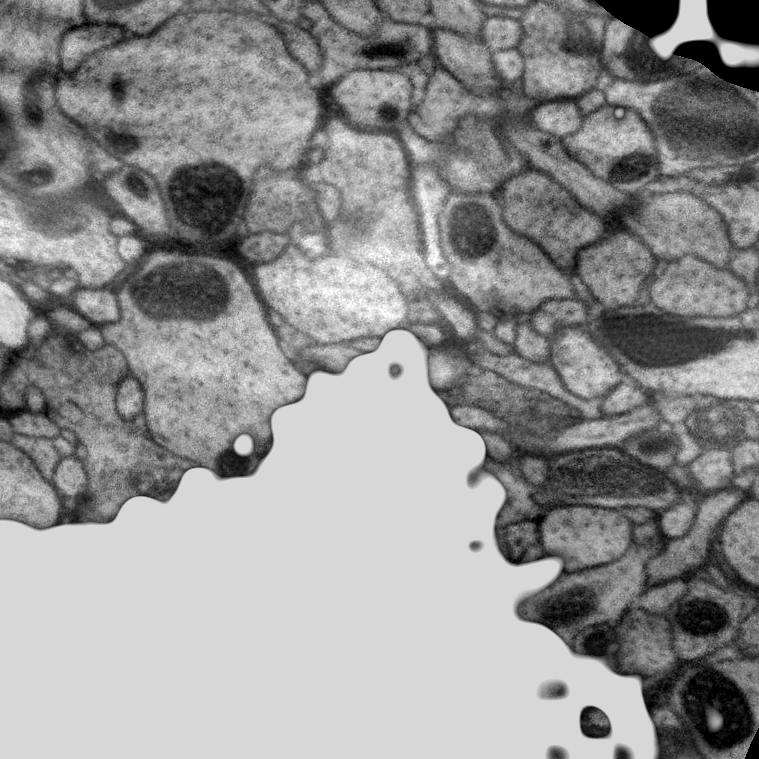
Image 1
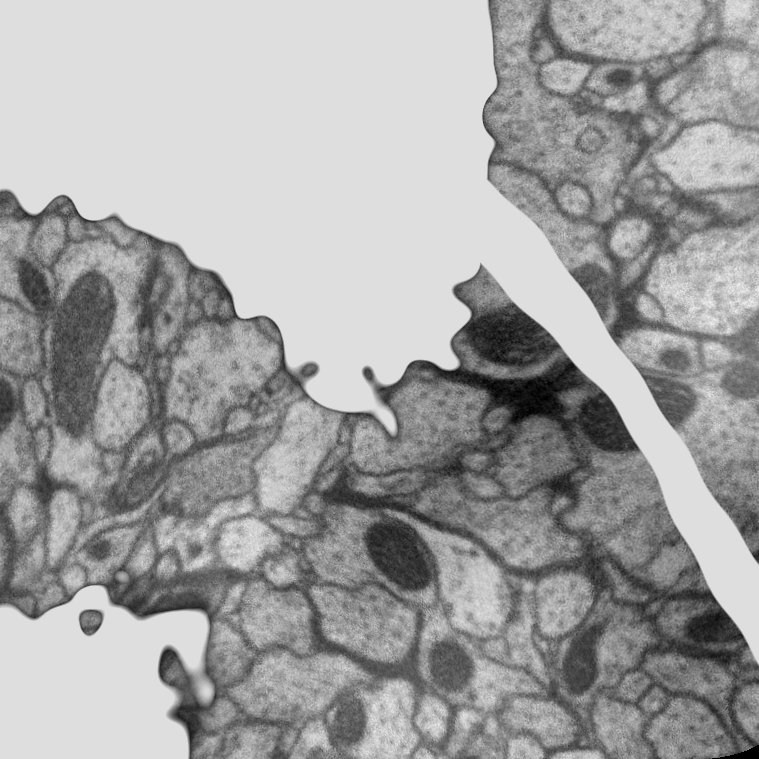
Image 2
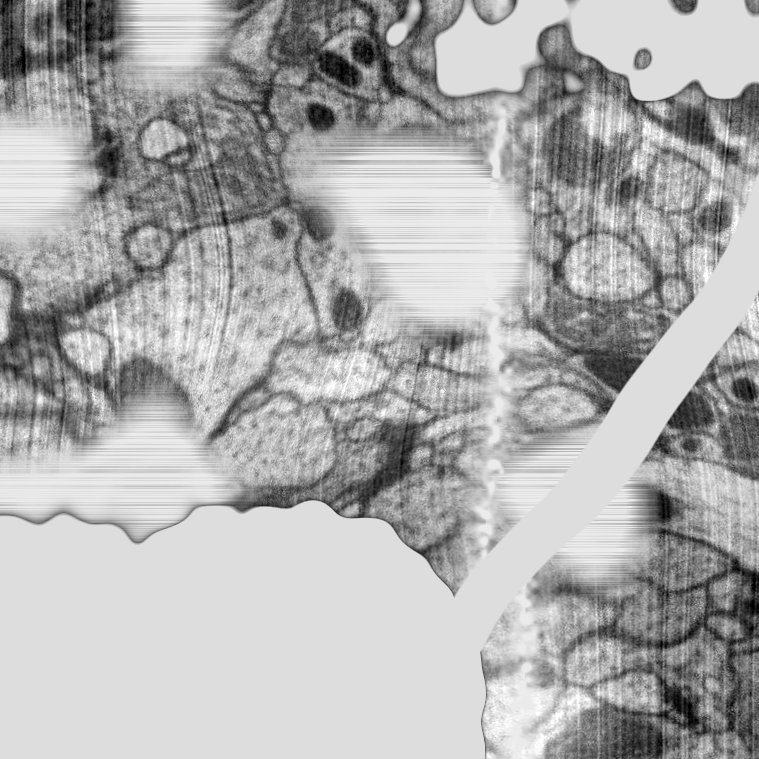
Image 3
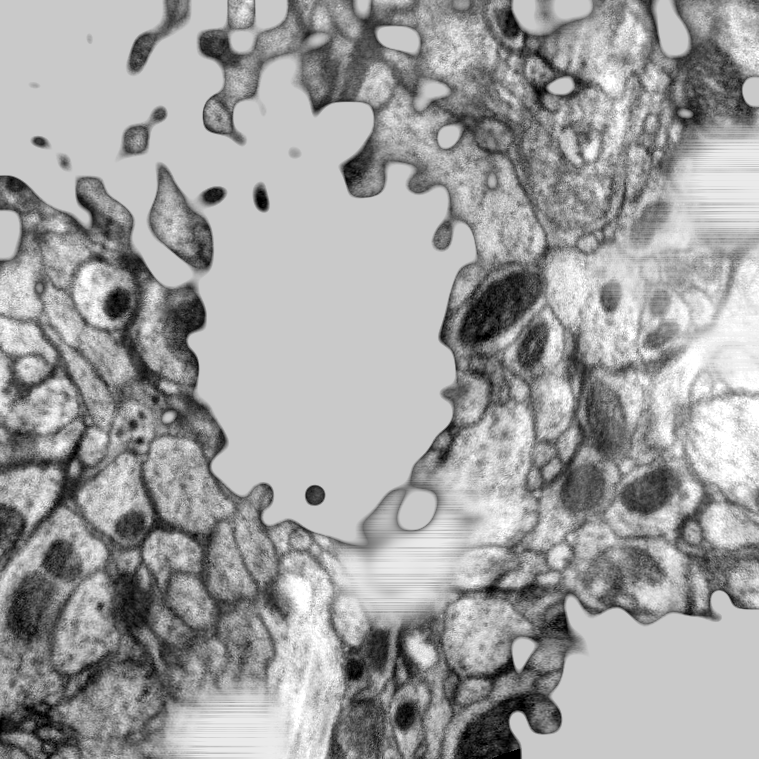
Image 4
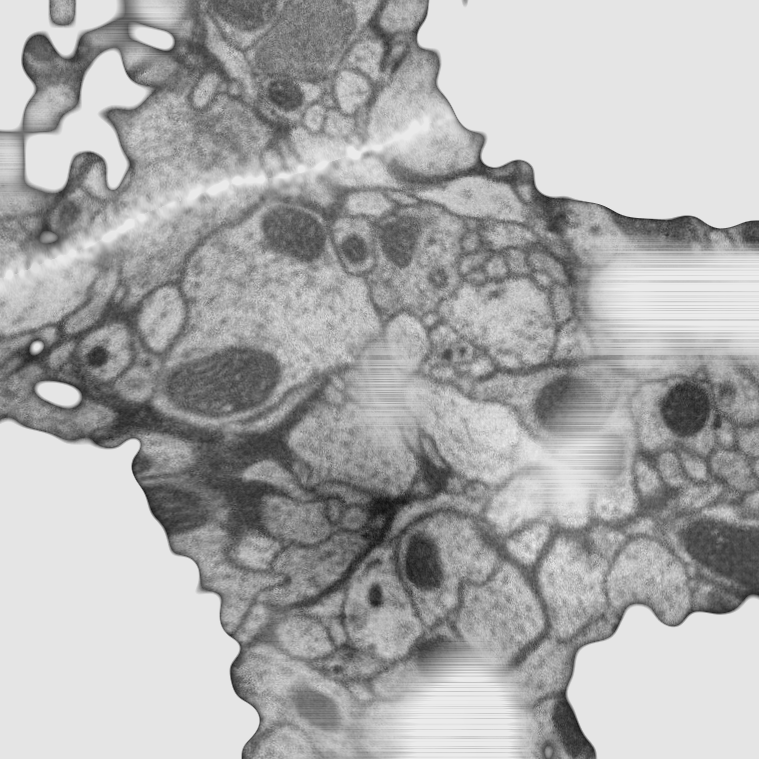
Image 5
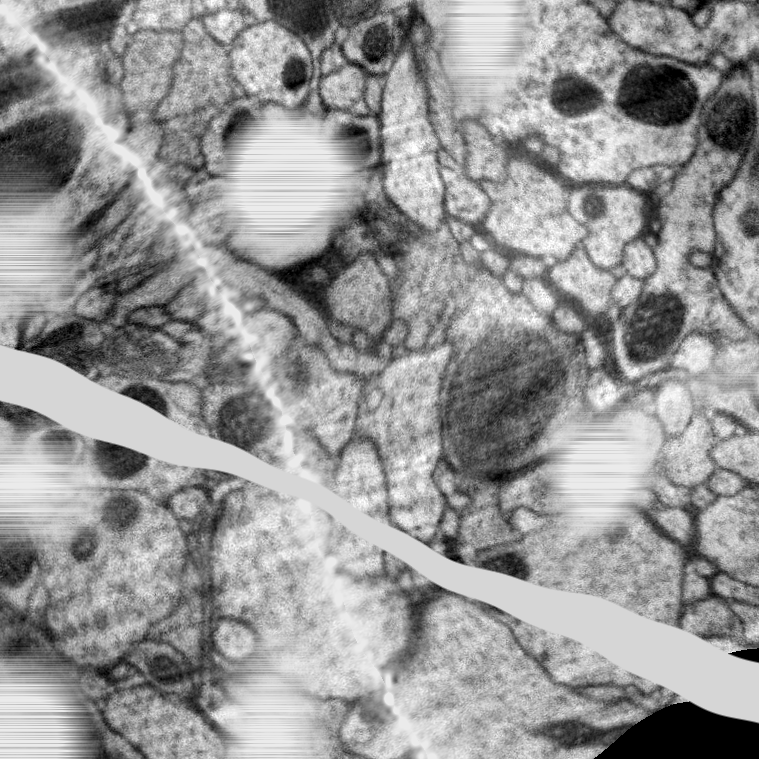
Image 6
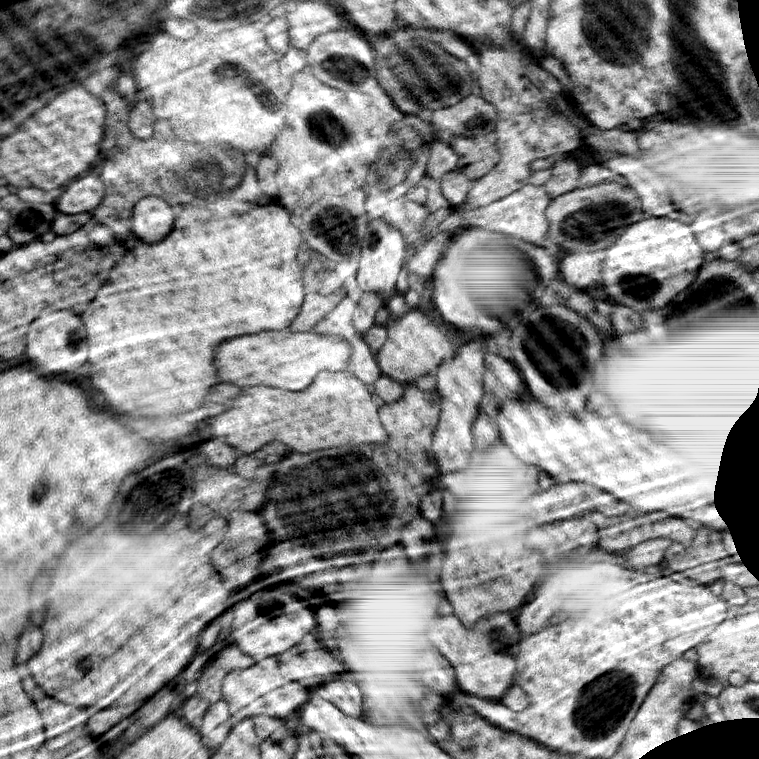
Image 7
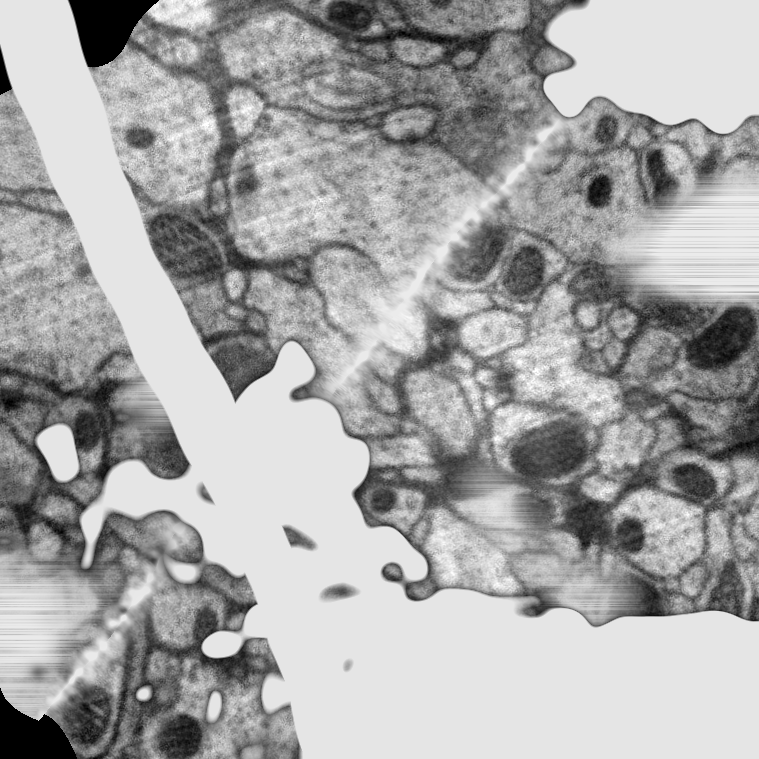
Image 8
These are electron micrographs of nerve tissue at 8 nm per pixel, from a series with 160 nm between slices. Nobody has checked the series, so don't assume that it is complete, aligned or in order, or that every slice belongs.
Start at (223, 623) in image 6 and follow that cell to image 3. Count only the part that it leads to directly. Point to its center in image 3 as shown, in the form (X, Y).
(150, 243)

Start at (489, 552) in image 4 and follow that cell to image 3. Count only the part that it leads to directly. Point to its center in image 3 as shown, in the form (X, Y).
(537, 277)

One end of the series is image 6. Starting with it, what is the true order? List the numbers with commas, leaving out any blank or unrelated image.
6, 7, 8, 4, 3, 1, 2, 5

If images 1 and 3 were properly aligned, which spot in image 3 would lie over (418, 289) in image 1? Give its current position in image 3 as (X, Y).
(332, 484)

